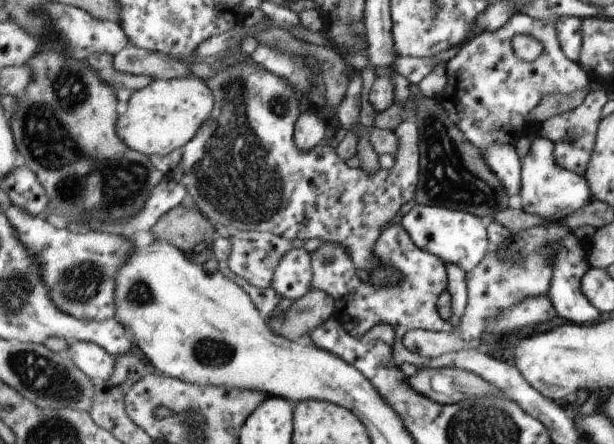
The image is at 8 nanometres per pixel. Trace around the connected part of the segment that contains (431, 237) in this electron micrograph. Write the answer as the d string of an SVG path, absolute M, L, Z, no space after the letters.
M416 204L401 220L418 247L437 255L446 263L459 263L461 270L465 272L475 268L491 248L484 222L479 217L459 209L424 204Z

